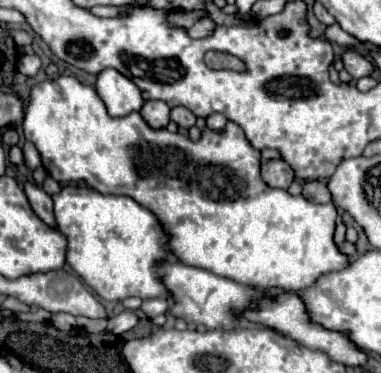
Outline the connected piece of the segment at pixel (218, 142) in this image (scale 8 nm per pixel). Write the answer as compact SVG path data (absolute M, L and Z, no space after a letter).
M59 76L57 80L45 80L33 86L31 100L25 108L23 132L35 144L45 170L57 182L67 184L79 180L101 194L131 196L137 204L157 214L171 234L171 252L189 266L205 268L245 286L293 292L313 286L323 274L349 266L349 258L333 240L337 218L333 202L313 204L303 196L291 196L287 190L269 188L259 176L259 150L245 140L243 130L233 122L227 122L223 132L205 128L201 140L193 142L179 132L171 134L165 128L149 128L139 112L111 118L91 86L81 84L73 76Z

